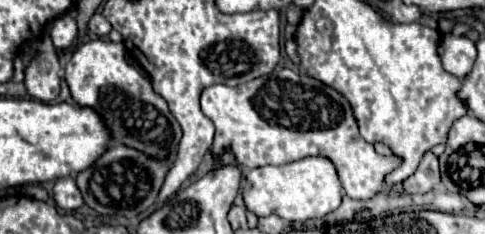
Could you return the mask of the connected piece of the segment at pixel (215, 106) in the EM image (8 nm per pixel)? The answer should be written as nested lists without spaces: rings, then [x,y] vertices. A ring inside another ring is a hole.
[[[278,66],[274,72],[270,72],[270,80],[268,76],[262,76],[238,86],[212,84],[210,88],[202,90],[200,110],[216,126],[212,144],[214,154],[230,150],[236,162],[244,168],[268,164],[278,166],[308,156],[326,156],[334,162],[342,188],[354,200],[370,200],[380,192],[392,196],[426,194],[440,184],[438,156],[426,152],[414,176],[408,176],[402,184],[388,186],[384,182],[386,174],[402,164],[402,160],[398,160],[394,154],[376,154],[374,146],[362,140],[350,102],[338,90],[294,68]]]

